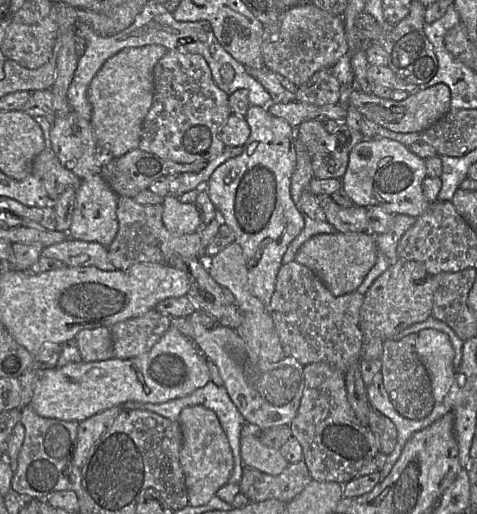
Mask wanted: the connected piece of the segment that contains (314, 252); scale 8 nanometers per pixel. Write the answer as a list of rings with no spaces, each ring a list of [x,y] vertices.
[[[337,231],[312,236],[301,245],[294,261],[312,270],[333,295],[342,296],[355,291],[361,285],[376,263],[377,254],[375,237],[370,233]]]

